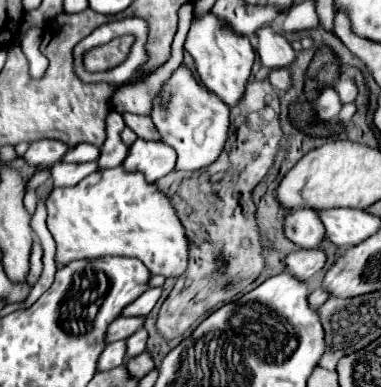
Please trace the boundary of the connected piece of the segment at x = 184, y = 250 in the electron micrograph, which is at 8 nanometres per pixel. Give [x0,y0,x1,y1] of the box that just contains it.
[46,168,188,276]

